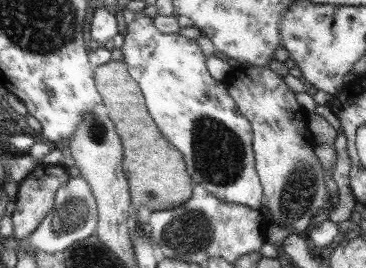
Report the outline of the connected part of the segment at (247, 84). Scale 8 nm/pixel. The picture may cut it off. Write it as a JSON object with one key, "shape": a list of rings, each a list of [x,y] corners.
{"shape":[[[239,67],[228,74],[225,83],[240,113],[247,117],[253,126],[252,147],[257,147],[256,170],[260,175],[260,182],[265,183],[265,191],[269,191],[264,201],[264,205],[271,210],[271,220],[267,220],[267,225],[281,224],[291,229],[291,233],[305,235],[305,229],[311,225],[311,219],[317,216],[319,209],[329,199],[329,193],[325,189],[325,168],[311,143],[303,141],[311,139],[311,131],[305,125],[305,109],[297,102],[295,93],[287,87],[287,83],[277,75],[268,67]]]}

